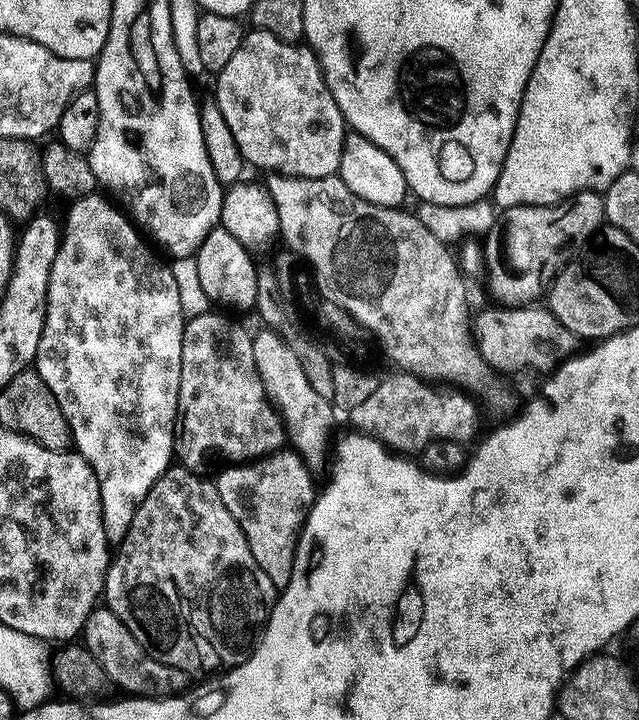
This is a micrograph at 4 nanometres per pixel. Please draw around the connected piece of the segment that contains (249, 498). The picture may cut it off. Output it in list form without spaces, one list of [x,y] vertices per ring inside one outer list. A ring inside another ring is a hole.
[[[281,450],[251,462],[236,462],[224,466],[220,477],[215,477],[216,492],[222,498],[226,510],[234,514],[238,526],[242,526],[242,534],[246,534],[246,542],[250,542],[250,554],[254,554],[254,562],[262,566],[266,578],[274,582],[277,590],[282,590],[290,582],[290,574],[294,570],[296,543],[300,541],[300,532],[304,528],[304,520],[308,510],[318,495],[317,485],[312,485],[313,469],[305,464],[299,452]]]

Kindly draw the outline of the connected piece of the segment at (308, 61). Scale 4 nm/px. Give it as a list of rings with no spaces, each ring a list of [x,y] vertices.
[[[259,30],[245,31],[242,46],[238,46],[238,50],[230,57],[230,62],[226,62],[226,66],[215,77],[216,95],[214,95],[215,104],[222,112],[223,118],[226,120],[227,126],[234,136],[234,142],[249,165],[252,164],[256,168],[265,168],[266,171],[272,172],[268,174],[279,174],[284,178],[301,176],[302,178],[326,178],[339,173],[340,163],[342,162],[342,152],[344,150],[344,138],[346,135],[346,125],[342,110],[338,110],[338,102],[334,102],[334,94],[330,94],[330,90],[324,81],[324,71],[320,69],[320,64],[316,60],[316,55],[312,53],[312,49],[303,43],[287,44],[278,38],[274,38],[274,34],[262,32]]]

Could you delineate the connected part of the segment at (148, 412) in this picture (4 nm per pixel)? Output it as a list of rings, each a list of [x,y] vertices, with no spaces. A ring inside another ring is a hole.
[[[172,304],[172,308],[168,308],[168,320],[172,320],[172,324],[168,324],[168,328],[152,328],[152,332],[128,332],[128,336],[160,336],[160,340],[164,340],[164,344],[42,344],[38,342],[34,371],[40,375],[42,382],[46,382],[46,386],[50,386],[50,394],[54,394],[54,398],[58,398],[58,406],[62,406],[62,414],[72,431],[72,444],[75,451],[84,457],[84,461],[92,467],[98,478],[100,501],[102,502],[102,522],[108,543],[112,546],[119,545],[123,540],[124,535],[130,530],[130,522],[134,522],[134,514],[138,510],[142,498],[146,498],[146,494],[150,494],[150,486],[154,486],[156,479],[169,468],[174,460],[174,437],[178,427],[176,407],[178,406],[178,382],[182,378],[182,334],[185,322],[185,320],[176,320],[176,304]]]

